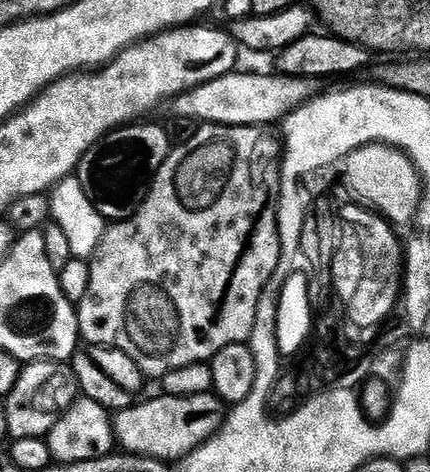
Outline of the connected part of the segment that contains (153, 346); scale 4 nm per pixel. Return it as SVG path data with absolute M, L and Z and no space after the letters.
M208 123L187 143L178 143L166 156L154 184L150 187L144 205L130 219L123 219L107 226L106 236L98 246L98 252L90 264L90 284L86 295L77 304L78 333L83 340L90 342L91 348L111 347L120 349L132 357L140 365L143 376L161 377L172 373L174 369L205 364L213 359L220 349L233 343L246 343L252 329L256 326L256 309L265 289L266 282L272 277L273 271L281 257L281 245L278 238L278 197L281 185L281 171L284 147L279 136L265 126L233 127L224 124Z

